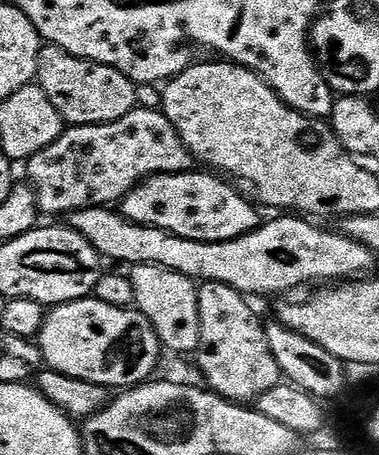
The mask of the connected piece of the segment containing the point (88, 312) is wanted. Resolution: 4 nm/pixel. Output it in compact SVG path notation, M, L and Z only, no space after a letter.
M85 298L83 300L75 300L74 302L66 302L65 304L53 307L50 314L45 315L44 325L42 329L42 351L44 353L45 365L52 367L55 372L66 372L70 378L78 378L79 380L90 380L93 384L100 384L103 388L109 390L127 390L135 388L137 384L149 379L148 372L152 372L156 368L156 355L162 352L162 345L156 338L154 326L148 324L146 317L141 316L135 307L131 308L115 308L106 302L95 298Z

